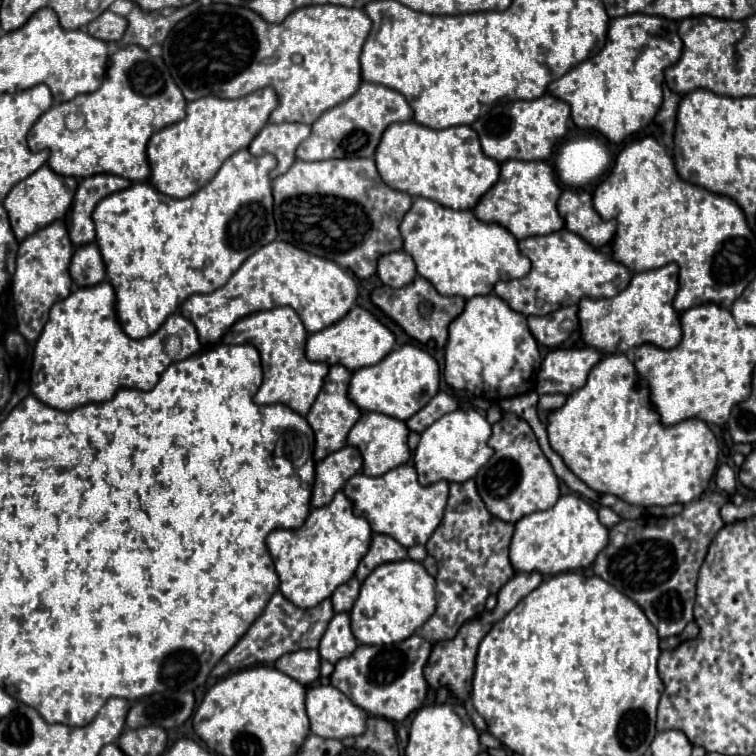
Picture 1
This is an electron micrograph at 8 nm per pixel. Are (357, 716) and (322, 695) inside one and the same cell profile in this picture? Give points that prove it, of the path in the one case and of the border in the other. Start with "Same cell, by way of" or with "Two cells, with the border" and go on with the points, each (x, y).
Same cell, by way of (349, 708), (341, 708)

